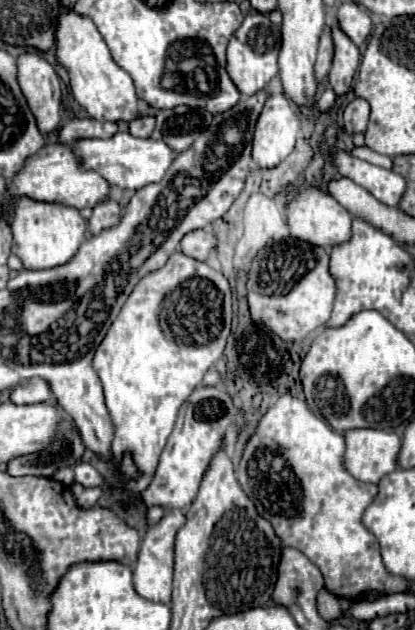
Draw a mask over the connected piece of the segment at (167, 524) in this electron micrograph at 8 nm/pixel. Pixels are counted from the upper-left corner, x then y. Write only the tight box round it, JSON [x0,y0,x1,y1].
[134,509,186,603]

